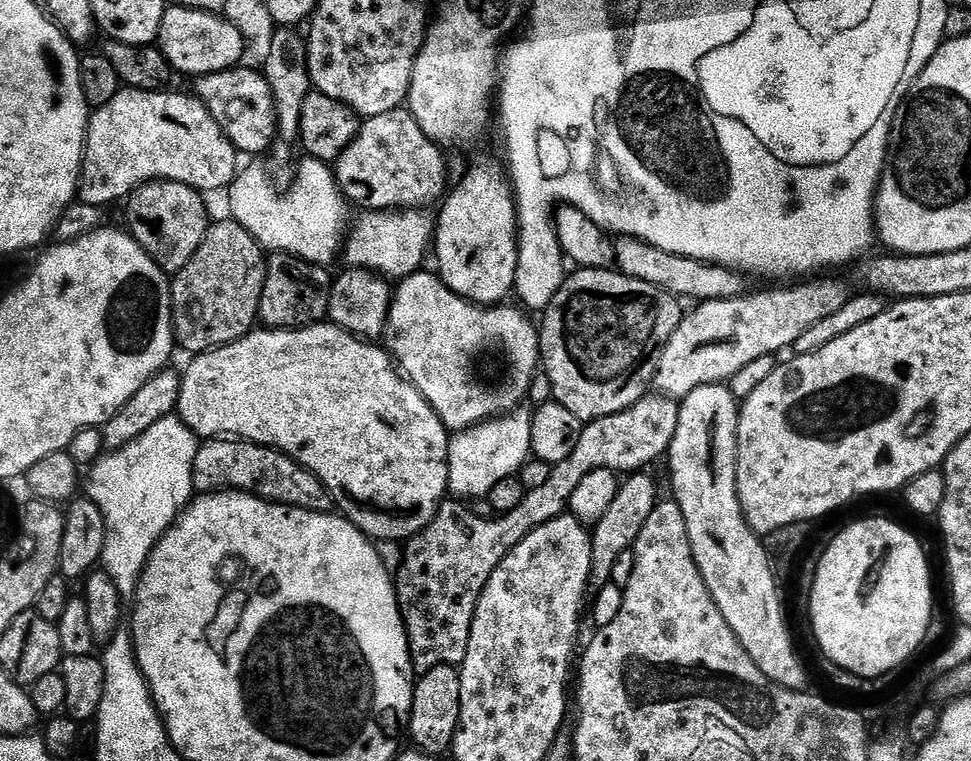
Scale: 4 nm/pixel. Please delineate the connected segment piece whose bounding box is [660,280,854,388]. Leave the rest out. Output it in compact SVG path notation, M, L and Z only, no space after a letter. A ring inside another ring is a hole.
M812 280L797 288L750 292L729 300L705 300L685 315L660 349L664 353L660 384L668 384L668 388L672 388L672 384L676 384L676 388L688 388L688 384L698 387L728 382L747 364L772 356L783 348L791 349L806 330L842 310L854 294L844 280Z

